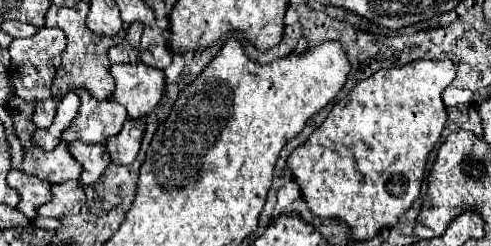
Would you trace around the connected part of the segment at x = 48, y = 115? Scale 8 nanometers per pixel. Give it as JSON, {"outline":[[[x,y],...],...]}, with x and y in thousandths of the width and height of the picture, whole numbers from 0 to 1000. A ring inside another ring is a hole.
{"outline":[[[106,394],[92,411],[75,415],[67,467],[67,500],[71,500],[77,524],[98,520],[108,500],[114,472],[114,431],[122,407],[124,398]],[[84,443],[92,447],[81,459]]]}

